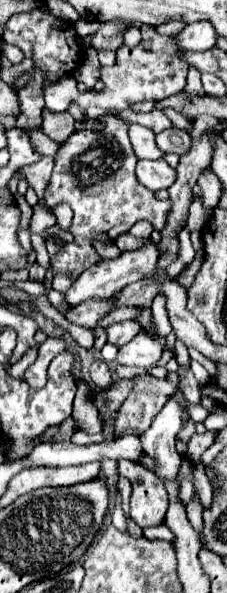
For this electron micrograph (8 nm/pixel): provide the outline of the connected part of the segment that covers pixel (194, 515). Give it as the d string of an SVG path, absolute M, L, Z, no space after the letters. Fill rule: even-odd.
M193 497L186 506L186 512L190 524L199 535L199 539L202 543L202 546L206 548L203 543L202 534L201 534L203 530L204 522L202 519L203 507L201 505L200 499Z

